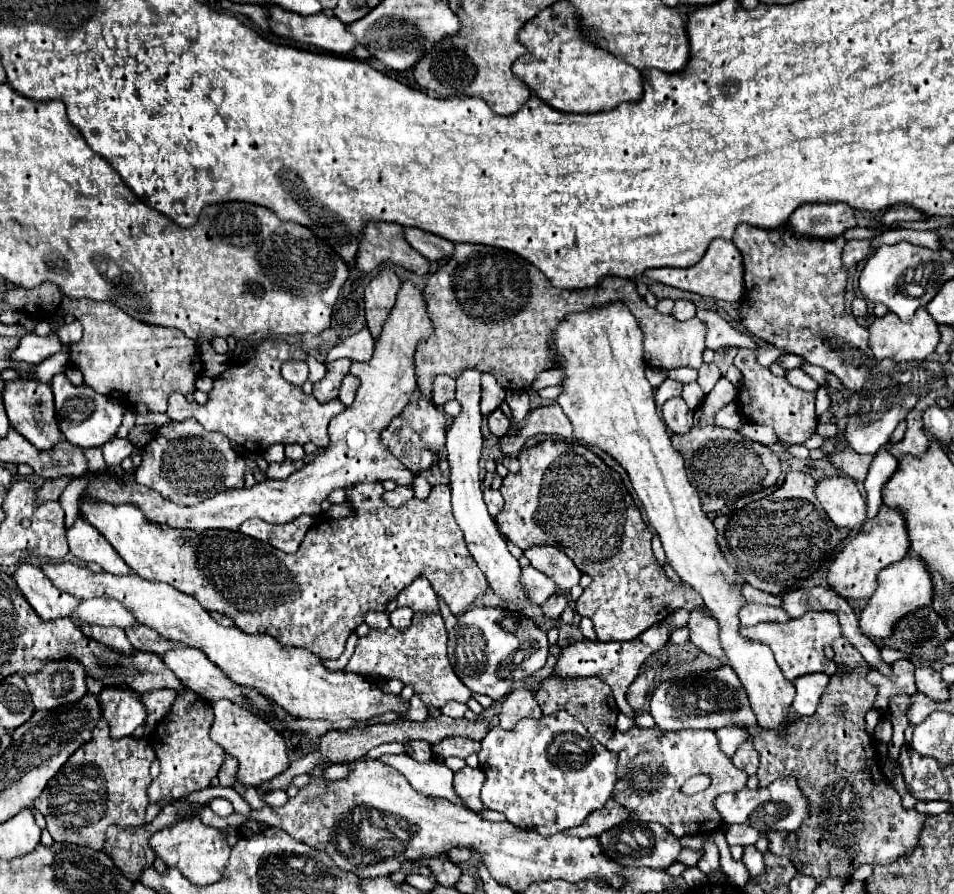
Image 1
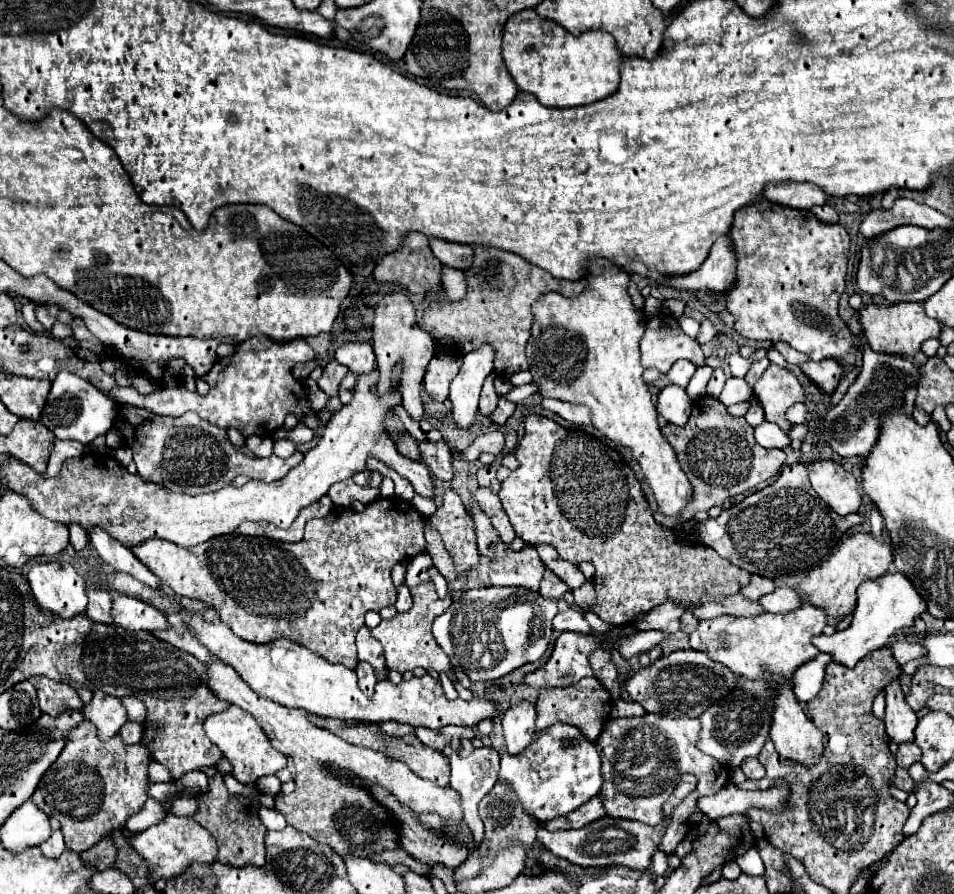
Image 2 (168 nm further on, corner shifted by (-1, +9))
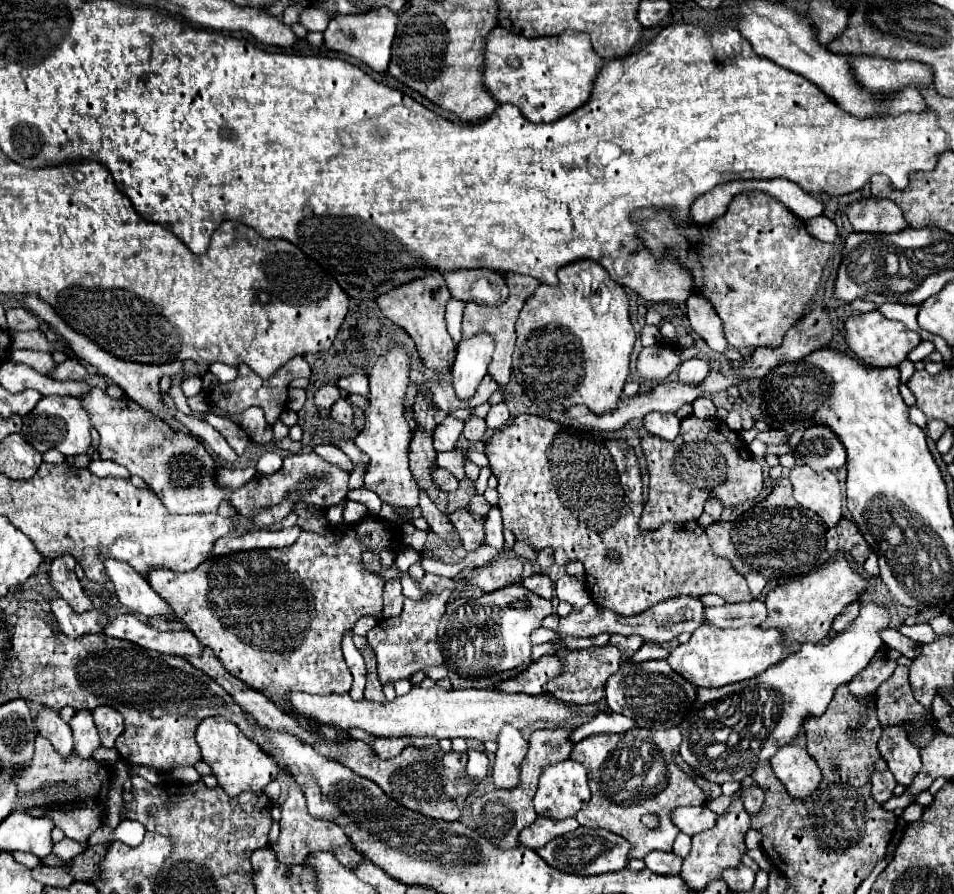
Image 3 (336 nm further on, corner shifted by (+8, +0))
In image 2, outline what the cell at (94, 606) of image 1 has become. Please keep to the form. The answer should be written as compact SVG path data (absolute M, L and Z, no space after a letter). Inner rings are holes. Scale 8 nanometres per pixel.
M117 596L113 600L111 615L117 626L126 630L164 630L170 628L166 616L154 606L134 596Z

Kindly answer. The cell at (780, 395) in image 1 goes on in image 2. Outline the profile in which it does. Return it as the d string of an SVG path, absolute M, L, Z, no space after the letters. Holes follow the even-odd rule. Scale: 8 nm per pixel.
M770 364L764 370L762 378L758 380L754 388L754 396L764 406L766 420L778 424L784 432L788 432L792 424L784 418L784 412L792 404L804 400L804 390L792 372L776 364Z

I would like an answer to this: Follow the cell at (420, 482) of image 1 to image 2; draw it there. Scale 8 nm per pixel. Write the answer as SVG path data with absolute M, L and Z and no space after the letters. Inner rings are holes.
M416 494L416 496L414 496L412 504L414 504L414 508L416 508L422 516L426 516L426 518L430 518L430 516L436 512L436 504L434 504L432 500L428 500L428 498L424 498L424 496L420 496L420 494Z

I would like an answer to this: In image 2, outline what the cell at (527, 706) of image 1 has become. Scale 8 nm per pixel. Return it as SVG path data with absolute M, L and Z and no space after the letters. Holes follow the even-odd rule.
M530 702L514 704L502 716L502 730L510 754L520 754L532 740L536 710Z

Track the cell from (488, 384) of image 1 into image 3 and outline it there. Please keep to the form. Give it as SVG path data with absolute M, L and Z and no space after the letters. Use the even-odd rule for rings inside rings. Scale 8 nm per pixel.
M471 417L465 421L465 429L463 429L463 435L469 439L469 441L481 441L483 435L485 435L485 419L481 417Z

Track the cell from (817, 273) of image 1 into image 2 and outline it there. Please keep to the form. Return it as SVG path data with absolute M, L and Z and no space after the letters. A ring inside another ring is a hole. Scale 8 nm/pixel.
M764 196L736 210L728 234L736 252L736 280L726 292L726 308L736 318L736 332L756 342L786 342L794 350L820 362L824 358L840 360L852 346L852 332L838 316L838 300L844 292L850 236L840 224L824 224L810 210L778 206Z

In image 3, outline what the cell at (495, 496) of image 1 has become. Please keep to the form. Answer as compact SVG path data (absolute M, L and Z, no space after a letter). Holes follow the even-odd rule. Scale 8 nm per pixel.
M467 507L451 513L449 519L451 519L451 523L457 527L457 531L459 531L459 535L461 535L461 541L463 541L463 545L465 545L467 551L473 551L473 549L477 549L479 545L483 545L485 525L483 525L481 519L475 519L473 513L471 513Z

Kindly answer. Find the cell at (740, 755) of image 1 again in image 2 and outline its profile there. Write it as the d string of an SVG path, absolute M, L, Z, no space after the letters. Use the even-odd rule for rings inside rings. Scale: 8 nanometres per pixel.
M748 758L748 760L742 764L742 772L744 772L746 778L750 778L750 780L758 780L758 778L764 778L764 776L766 776L762 764L760 764L756 758Z

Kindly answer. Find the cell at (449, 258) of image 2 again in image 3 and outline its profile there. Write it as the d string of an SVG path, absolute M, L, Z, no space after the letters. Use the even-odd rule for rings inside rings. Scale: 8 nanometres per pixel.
M455 269L441 273L449 293L461 301L501 305L507 299L507 285L499 273L491 269Z

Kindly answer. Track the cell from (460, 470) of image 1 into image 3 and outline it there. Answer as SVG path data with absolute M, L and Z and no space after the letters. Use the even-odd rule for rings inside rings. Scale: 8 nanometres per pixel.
M475 335L469 339L461 339L451 371L457 399L467 401L475 395L477 385L487 375L491 355L493 355L493 339L489 339L489 335Z

